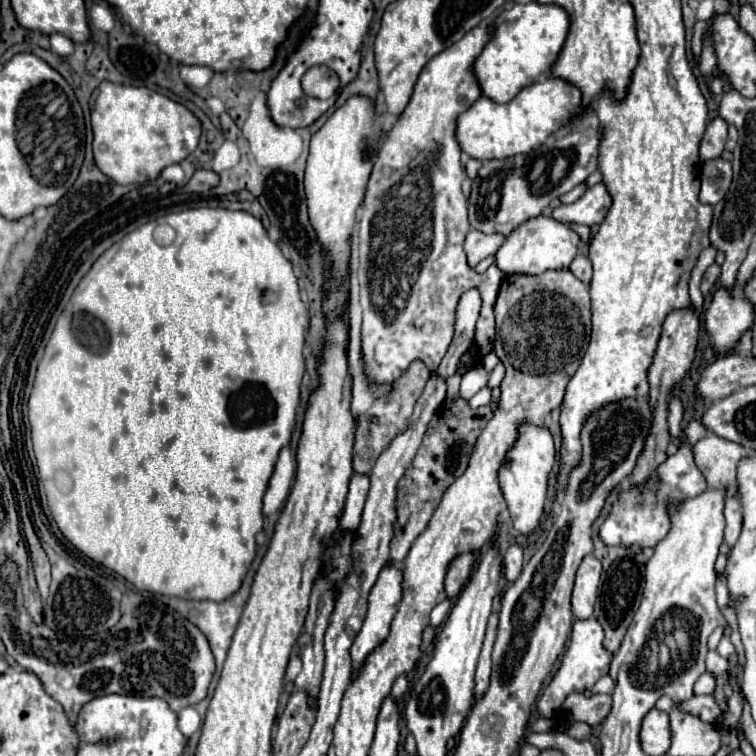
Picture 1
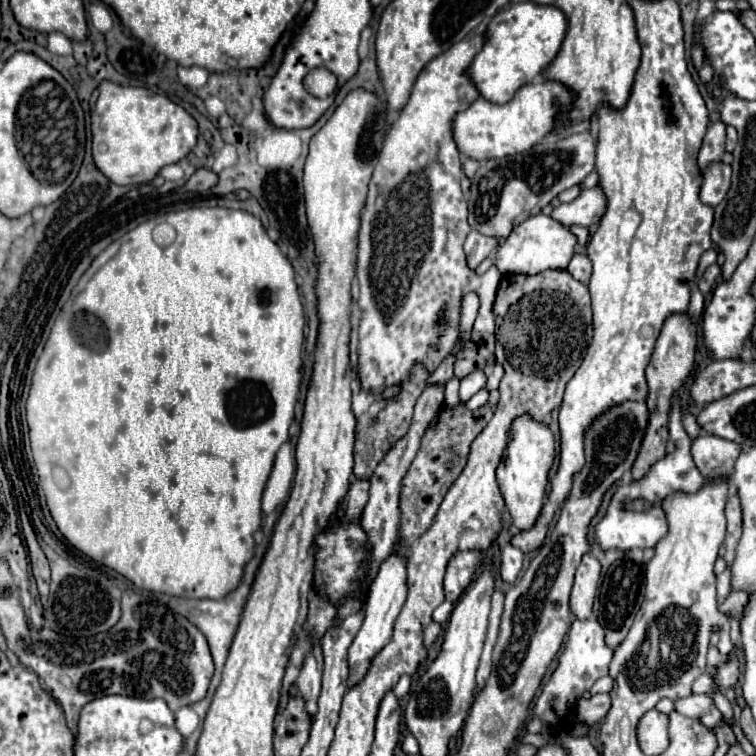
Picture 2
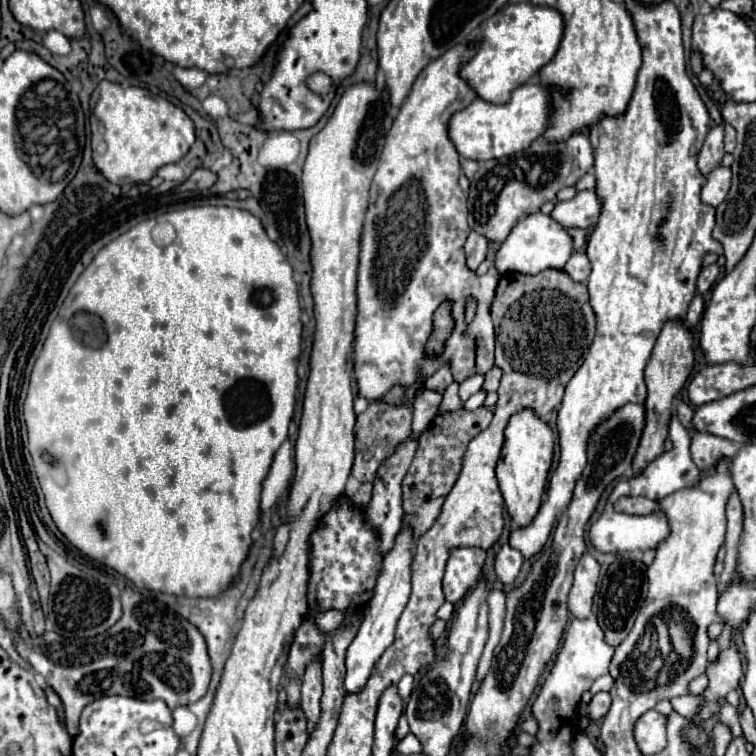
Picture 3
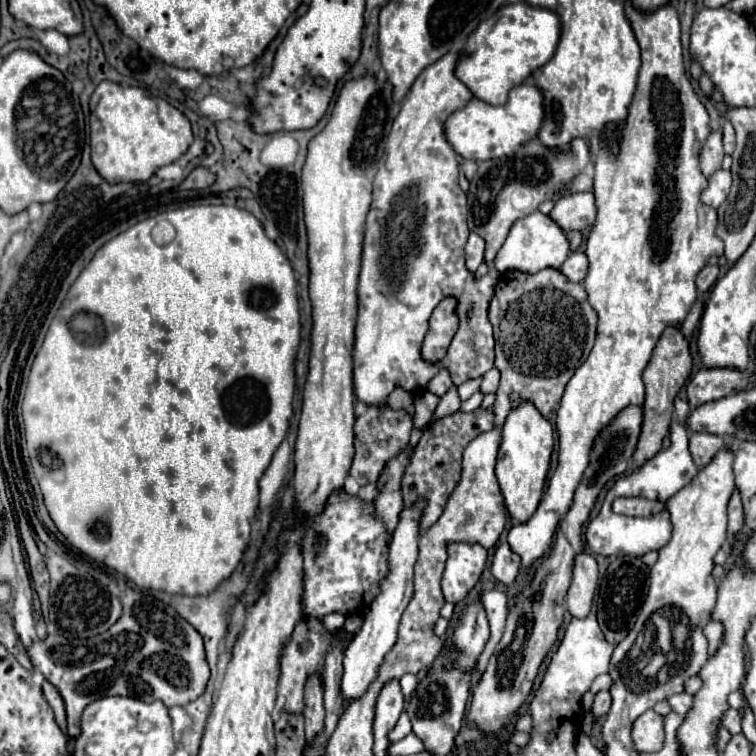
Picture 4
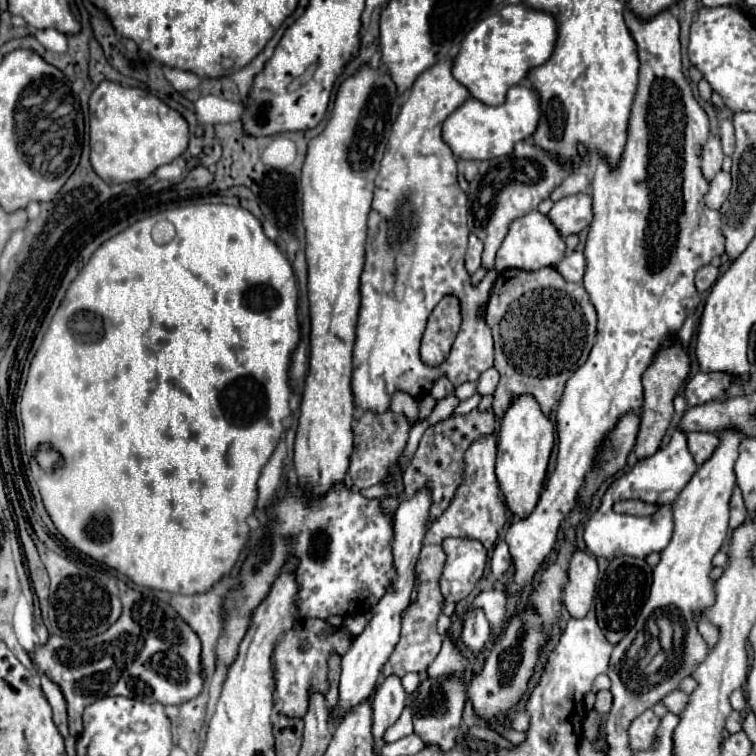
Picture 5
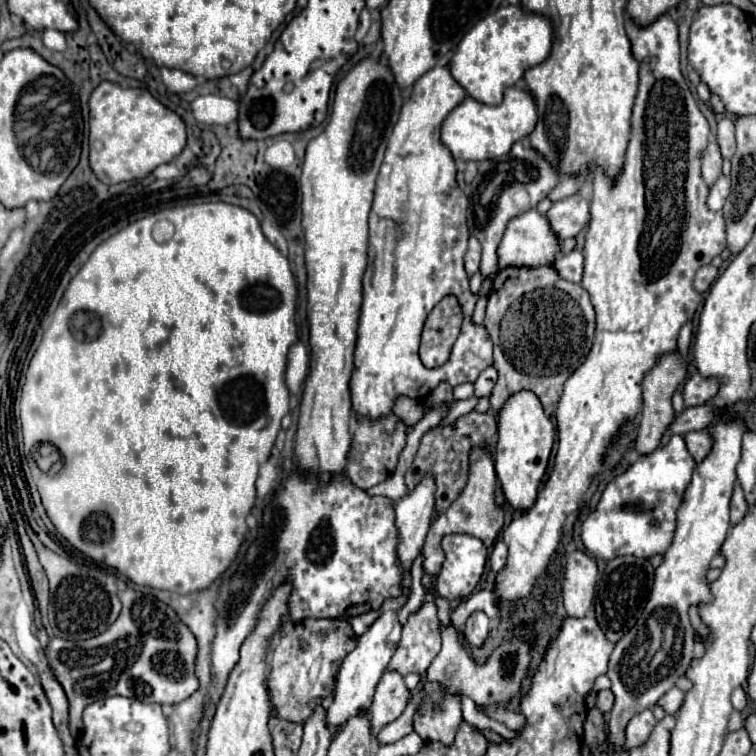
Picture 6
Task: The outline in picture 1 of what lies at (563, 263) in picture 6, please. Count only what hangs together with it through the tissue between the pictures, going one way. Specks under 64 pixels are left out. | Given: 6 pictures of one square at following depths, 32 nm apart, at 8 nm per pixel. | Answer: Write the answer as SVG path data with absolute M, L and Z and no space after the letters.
M578 254L578 256L572 260L572 264L570 264L568 270L570 270L578 280L582 280L584 284L590 284L590 280L592 280L592 264L590 264L588 256Z

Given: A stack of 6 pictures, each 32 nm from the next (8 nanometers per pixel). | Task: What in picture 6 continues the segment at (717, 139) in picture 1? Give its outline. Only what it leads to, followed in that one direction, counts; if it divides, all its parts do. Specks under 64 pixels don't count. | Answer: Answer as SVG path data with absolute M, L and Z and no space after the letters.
M712 140L702 158L702 178L706 186L710 188L710 184L714 184L714 180L718 180L720 174L722 174L722 154L720 154L718 144Z

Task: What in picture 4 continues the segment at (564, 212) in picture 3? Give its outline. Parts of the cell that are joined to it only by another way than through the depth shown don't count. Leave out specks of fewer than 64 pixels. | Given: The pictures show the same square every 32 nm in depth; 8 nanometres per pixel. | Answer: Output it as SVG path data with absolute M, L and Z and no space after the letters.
M578 192L560 198L552 212L550 218L562 228L564 234L570 230L584 230L590 228L596 220L596 204L594 204L594 194L592 192Z

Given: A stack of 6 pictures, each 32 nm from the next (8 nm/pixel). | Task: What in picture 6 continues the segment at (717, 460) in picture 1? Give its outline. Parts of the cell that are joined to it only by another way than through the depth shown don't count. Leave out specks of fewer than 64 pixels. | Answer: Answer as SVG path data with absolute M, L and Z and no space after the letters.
M694 430L694 432L684 434L684 442L686 442L686 448L696 462L702 462L712 448L712 440L704 430Z

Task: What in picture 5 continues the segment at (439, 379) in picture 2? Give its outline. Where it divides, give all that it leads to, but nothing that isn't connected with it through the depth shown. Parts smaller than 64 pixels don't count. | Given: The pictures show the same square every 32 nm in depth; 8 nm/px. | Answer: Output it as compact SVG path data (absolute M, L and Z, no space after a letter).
M440 378L440 380L434 384L434 388L430 390L430 396L434 396L434 400L442 400L442 398L450 396L452 392L454 392L454 386L450 384L450 380L448 380L448 378Z

